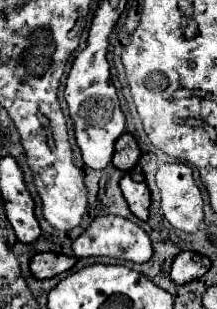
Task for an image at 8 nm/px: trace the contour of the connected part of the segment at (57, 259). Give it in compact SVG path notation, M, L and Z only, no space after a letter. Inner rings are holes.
M37 253L31 259L31 273L37 279L51 279L59 273L69 271L77 263L75 257L69 255L57 255L57 253Z

